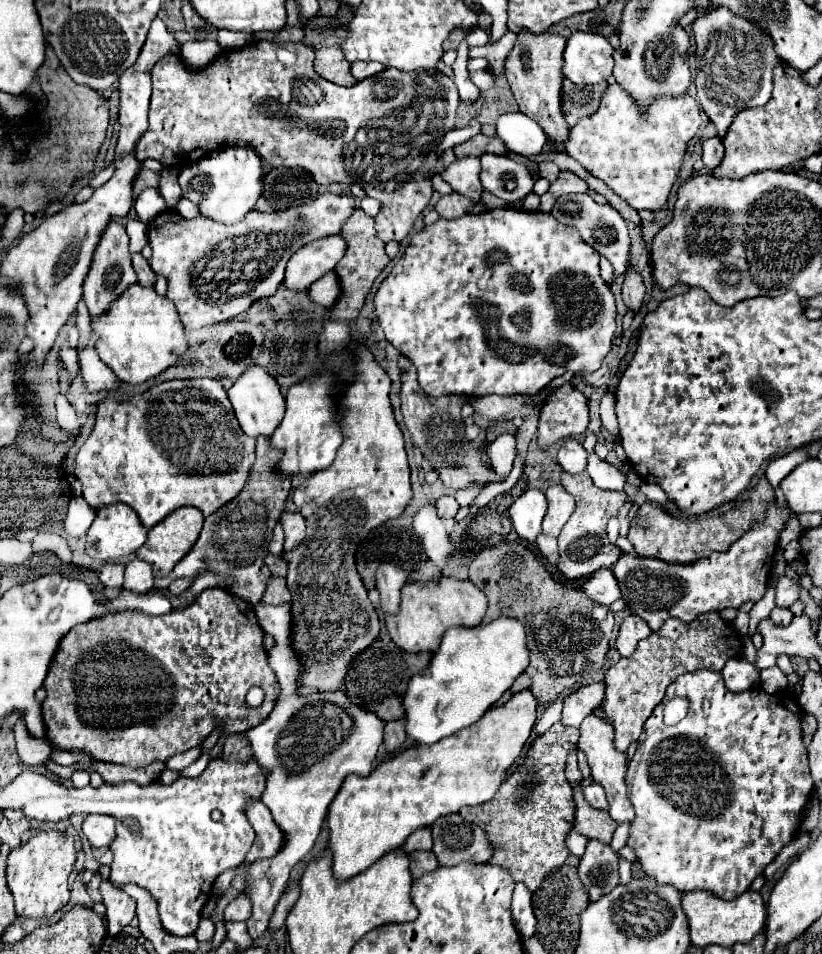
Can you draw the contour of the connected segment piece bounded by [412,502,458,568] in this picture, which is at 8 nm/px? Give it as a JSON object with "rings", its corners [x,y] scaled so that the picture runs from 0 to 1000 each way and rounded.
{"rings":[[[518,526],[516,530],[511,530],[511,535],[504,541],[501,553],[511,562],[521,585],[535,595],[543,591],[545,583],[550,583],[557,577],[547,568],[547,562],[540,556],[540,547],[530,539],[528,526]]]}

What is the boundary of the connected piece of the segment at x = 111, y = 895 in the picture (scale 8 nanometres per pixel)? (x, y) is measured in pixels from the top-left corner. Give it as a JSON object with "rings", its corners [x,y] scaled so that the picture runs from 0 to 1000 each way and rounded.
{"rings":[[[134,925],[122,927],[122,935],[129,948],[129,969],[131,969],[131,979],[141,981],[151,971],[158,969],[158,964],[165,958],[165,943],[151,937],[148,933],[139,931]]]}

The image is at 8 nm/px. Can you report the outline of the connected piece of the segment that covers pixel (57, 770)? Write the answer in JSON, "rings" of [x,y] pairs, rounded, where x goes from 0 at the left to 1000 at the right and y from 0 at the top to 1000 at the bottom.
{"rings":[[[56,797],[54,799],[54,803],[61,807],[61,809],[66,809],[68,813],[73,813],[73,816],[78,816],[78,818],[83,818],[92,807],[97,807],[95,803],[73,803],[73,801],[68,801],[68,799],[63,799],[63,797]]]}

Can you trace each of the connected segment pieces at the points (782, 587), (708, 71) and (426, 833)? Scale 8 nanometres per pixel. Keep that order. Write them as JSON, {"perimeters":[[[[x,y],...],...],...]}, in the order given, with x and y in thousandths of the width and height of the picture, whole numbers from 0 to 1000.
{"perimeters":[[[[951,604],[944,614],[944,635],[961,637],[973,625],[973,612],[959,604]]],[[[873,8],[871,13],[861,13],[852,17],[844,23],[844,42],[847,42],[847,55],[844,55],[844,71],[847,71],[847,92],[849,92],[849,105],[861,119],[864,128],[873,136],[873,145],[883,143],[886,132],[891,130],[891,124],[905,115],[917,111],[929,111],[939,101],[939,71],[944,67],[944,57],[939,50],[939,42],[925,34],[917,25],[910,25],[910,21],[900,21],[898,17],[891,17],[886,8]]],[[[511,868],[506,870],[489,887],[494,893],[504,893],[504,891],[523,891],[526,889],[526,872],[523,868]]]]}

